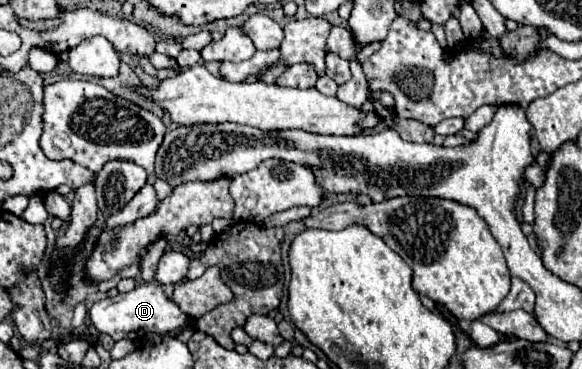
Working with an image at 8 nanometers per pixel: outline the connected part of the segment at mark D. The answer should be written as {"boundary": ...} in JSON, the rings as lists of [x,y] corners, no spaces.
{"boundary":[[[155,281],[139,283],[129,293],[119,293],[117,297],[107,297],[93,303],[93,307],[89,309],[89,317],[99,333],[111,335],[115,341],[135,341],[145,337],[147,333],[169,333],[183,327],[189,321],[189,317],[163,293],[163,287]]]}

